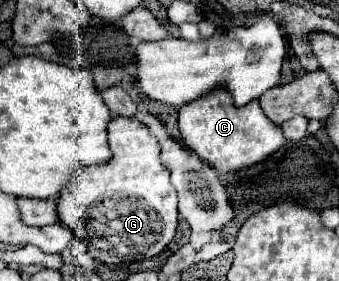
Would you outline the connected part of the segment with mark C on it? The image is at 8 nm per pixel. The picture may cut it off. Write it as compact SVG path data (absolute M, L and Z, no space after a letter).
M213 88L209 96L201 100L193 100L193 104L185 104L179 108L179 130L183 142L209 166L219 172L235 172L247 168L255 162L265 160L275 150L285 144L285 136L279 126L267 120L257 100L237 108L233 98L223 88Z

